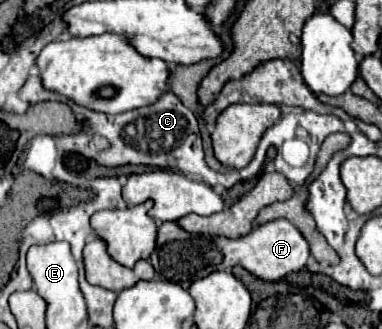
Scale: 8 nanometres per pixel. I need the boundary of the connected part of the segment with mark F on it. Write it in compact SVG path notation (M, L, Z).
M271 220L251 230L247 236L233 240L221 236L189 234L179 228L177 222L163 222L157 230L157 250L153 252L151 260L161 278L187 290L195 280L205 278L217 270L231 270L233 266L241 266L265 282L277 282L289 272L299 272L305 268L309 254L307 240L289 220Z

